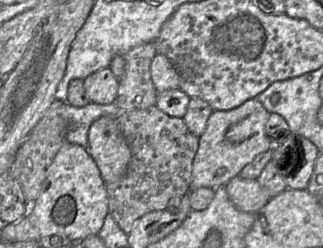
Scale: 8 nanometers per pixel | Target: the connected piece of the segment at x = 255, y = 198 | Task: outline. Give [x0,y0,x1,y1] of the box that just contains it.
[225,176,270,214]

